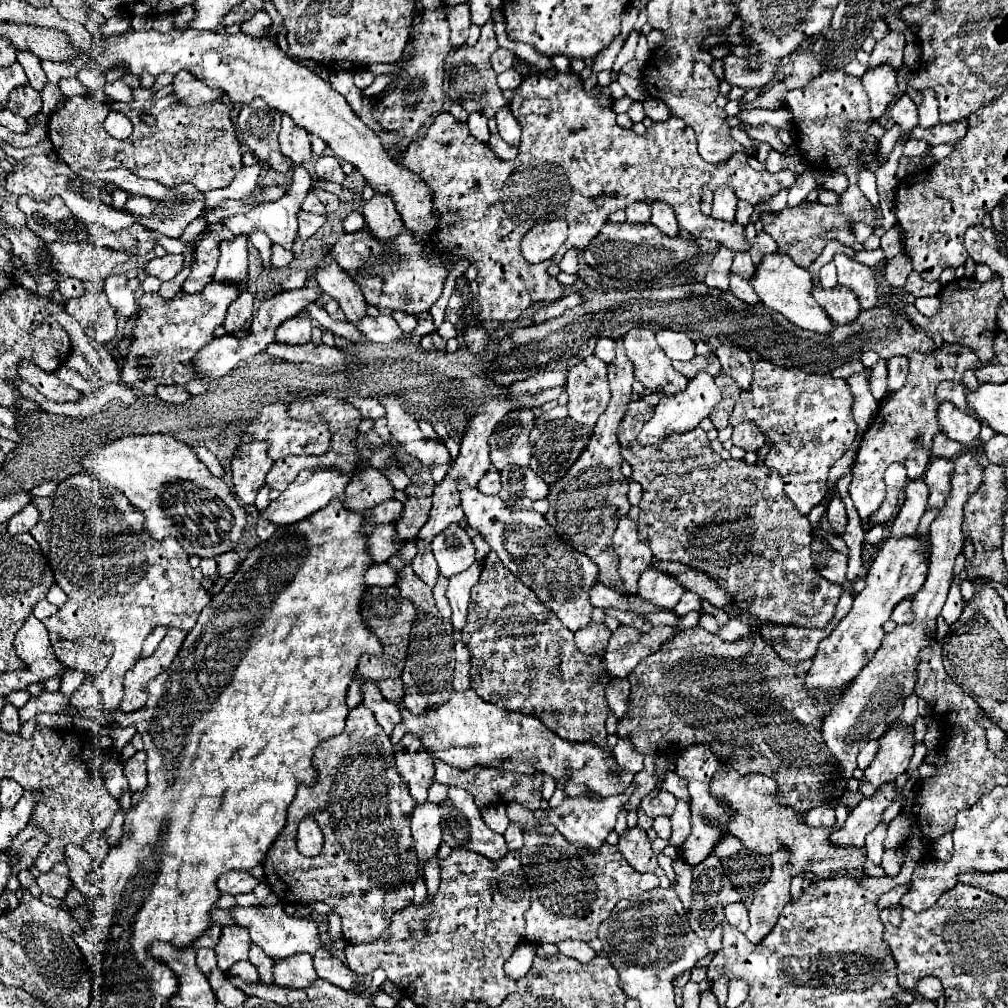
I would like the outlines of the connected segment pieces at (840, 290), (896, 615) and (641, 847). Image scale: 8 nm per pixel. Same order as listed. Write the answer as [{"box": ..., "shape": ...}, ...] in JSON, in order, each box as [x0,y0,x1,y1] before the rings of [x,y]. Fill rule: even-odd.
[{"box":[812,280,860,322],"shape":[[[814,280],[812,296],[824,308],[824,312],[830,316],[832,322],[852,322],[852,318],[860,314],[858,298],[846,286],[836,286],[826,290],[820,286],[818,280]]]},{"box":[892,598,914,625],"shape":[[[906,598],[904,602],[900,602],[900,604],[894,608],[894,612],[892,612],[892,621],[897,625],[909,624],[912,622],[912,620],[914,620],[914,615],[912,610],[910,610],[910,606],[912,606],[912,600],[910,600],[910,598]]]},{"box":[618,828,658,872],"shape":[[[628,828],[620,836],[618,848],[636,872],[654,872],[654,868],[658,866],[656,854],[650,848],[646,832],[640,828]]]}]

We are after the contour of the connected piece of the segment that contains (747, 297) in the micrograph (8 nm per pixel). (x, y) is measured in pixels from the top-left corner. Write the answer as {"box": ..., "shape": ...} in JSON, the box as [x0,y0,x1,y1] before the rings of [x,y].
{"box":[730,274,760,304],"shape":[[[732,274],[730,276],[730,290],[734,292],[734,296],[738,298],[738,300],[742,300],[744,304],[758,304],[760,302],[760,296],[752,290],[752,284],[748,282],[748,280],[744,280],[744,278],[740,278],[738,274]]]}

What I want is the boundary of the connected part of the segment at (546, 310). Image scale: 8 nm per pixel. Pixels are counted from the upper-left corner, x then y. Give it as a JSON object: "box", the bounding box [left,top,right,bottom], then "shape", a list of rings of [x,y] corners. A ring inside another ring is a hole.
{"box":[536,292,584,324],"shape":[[[572,292],[572,294],[564,296],[564,298],[560,298],[560,300],[548,304],[548,306],[544,306],[544,308],[536,314],[536,322],[540,324],[540,322],[546,322],[546,320],[550,320],[550,318],[558,318],[558,316],[562,316],[566,310],[570,310],[570,308],[582,304],[582,302],[584,302],[582,294],[580,294],[580,292]]]}

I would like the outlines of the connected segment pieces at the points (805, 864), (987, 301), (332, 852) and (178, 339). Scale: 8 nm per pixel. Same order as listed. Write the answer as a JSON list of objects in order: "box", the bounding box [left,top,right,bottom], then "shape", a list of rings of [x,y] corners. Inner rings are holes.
[{"box":[710,764,866,880],"shape":[[[722,764],[716,774],[712,776],[712,782],[710,782],[710,794],[720,802],[720,804],[726,804],[728,808],[734,810],[734,818],[726,824],[726,826],[720,826],[720,830],[736,836],[744,848],[756,852],[756,854],[764,854],[764,856],[770,856],[774,854],[776,850],[784,848],[790,852],[790,860],[788,860],[788,866],[792,866],[796,870],[796,876],[798,874],[814,874],[818,880],[830,880],[830,878],[838,878],[838,876],[849,876],[852,878],[860,879],[866,876],[864,871],[864,864],[866,864],[866,848],[852,848],[852,846],[836,846],[830,842],[830,834],[840,830],[844,822],[836,822],[832,828],[808,828],[808,824],[798,818],[798,814],[786,806],[786,804],[780,804],[778,800],[778,786],[776,786],[776,780],[764,776],[764,774],[746,774],[746,776],[740,776],[736,770],[732,770],[732,766],[728,764]]]},{"box":[904,274,1004,364],"shape":[[[996,274],[992,276],[990,282],[978,282],[978,280],[970,280],[970,278],[960,278],[960,280],[954,280],[946,286],[942,286],[940,294],[938,294],[938,300],[940,300],[940,310],[936,316],[932,318],[926,318],[922,316],[914,304],[908,304],[904,308],[904,314],[908,316],[908,320],[922,328],[926,334],[936,334],[940,332],[944,342],[948,344],[964,344],[968,346],[970,350],[976,352],[976,356],[988,364],[992,358],[994,358],[994,338],[998,334],[998,326],[996,326],[996,308],[998,304],[1004,300],[1002,296],[1002,282],[1000,278],[996,278]]]},{"box":[262,706,418,944],"shape":[[[364,706],[352,708],[344,732],[316,748],[314,766],[318,768],[320,778],[316,786],[300,786],[294,802],[288,808],[288,822],[262,862],[266,882],[282,904],[328,904],[342,918],[342,934],[348,944],[372,942],[372,938],[380,938],[392,914],[408,906],[414,898],[418,858],[412,846],[410,818],[416,800],[410,796],[408,784],[404,784],[404,778],[398,774],[392,754],[394,746],[390,736],[384,734],[384,730],[376,724],[372,710]],[[310,814],[324,834],[322,852],[314,858],[300,856],[296,848],[298,824]]]},{"box":[122,280,240,394],"shape":[[[212,280],[198,294],[180,294],[170,302],[164,302],[160,294],[144,294],[138,300],[138,318],[134,328],[134,340],[124,358],[122,380],[128,386],[140,388],[144,394],[154,394],[156,386],[184,386],[192,380],[188,366],[192,358],[214,338],[214,328],[226,318],[228,306],[240,296],[238,286],[232,282]]]}]

